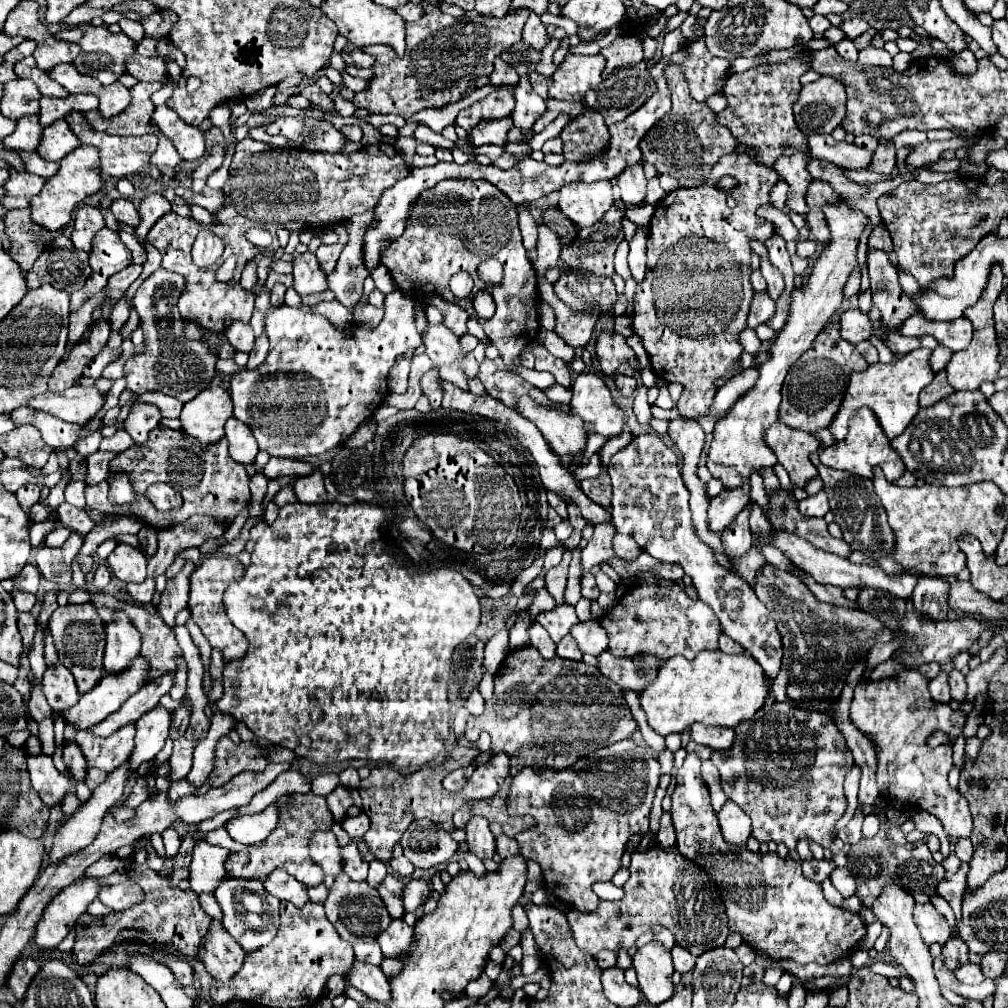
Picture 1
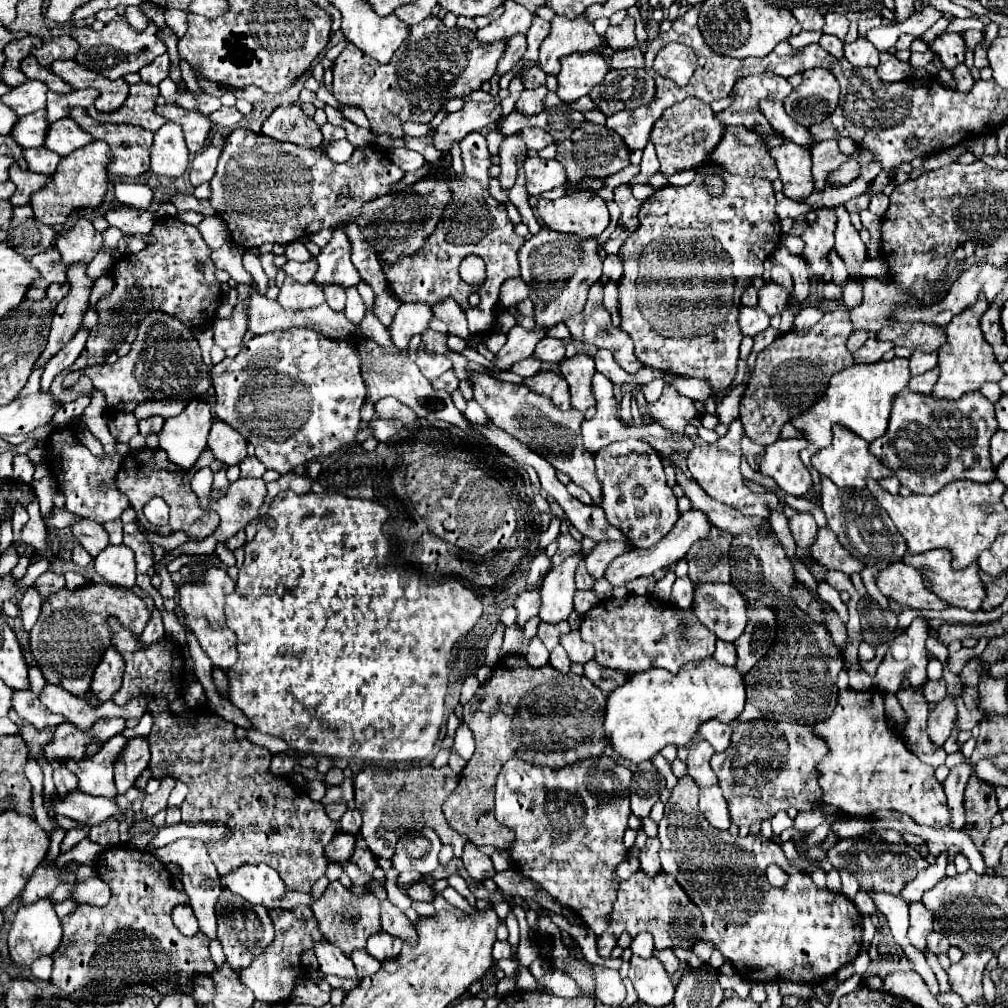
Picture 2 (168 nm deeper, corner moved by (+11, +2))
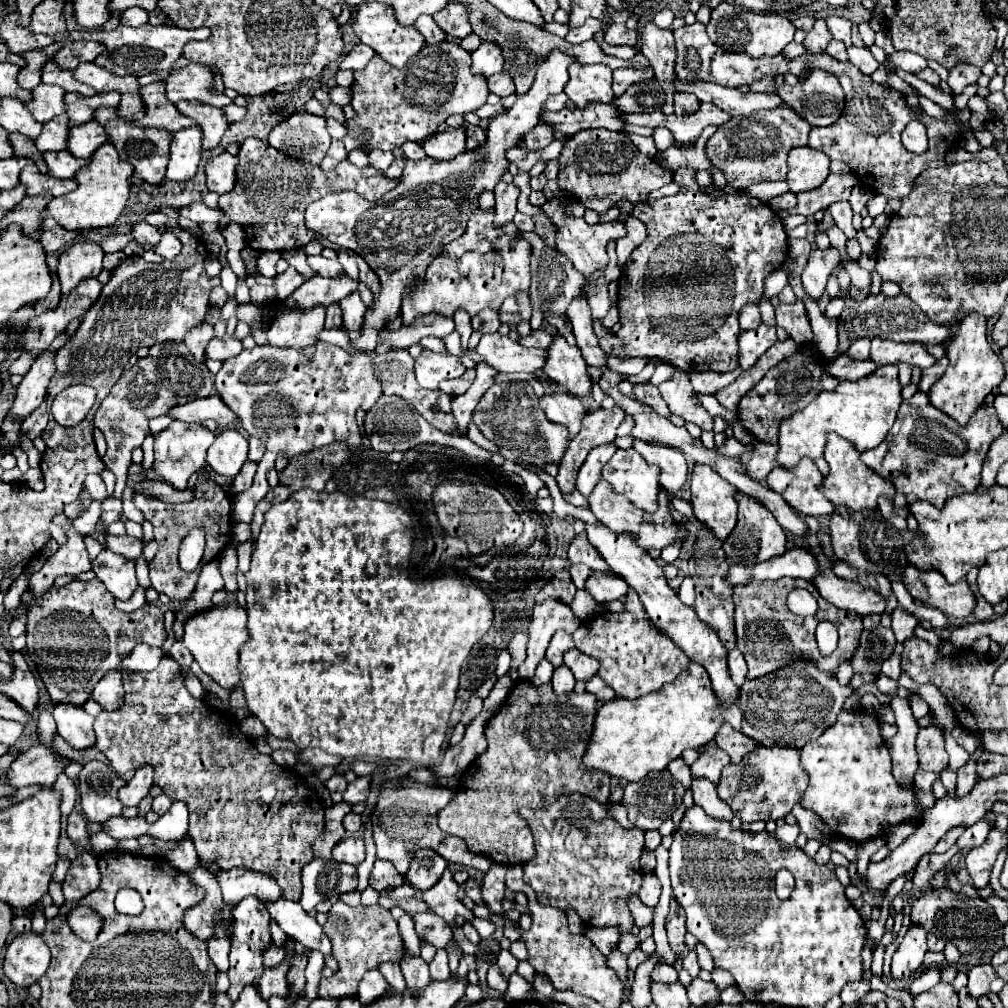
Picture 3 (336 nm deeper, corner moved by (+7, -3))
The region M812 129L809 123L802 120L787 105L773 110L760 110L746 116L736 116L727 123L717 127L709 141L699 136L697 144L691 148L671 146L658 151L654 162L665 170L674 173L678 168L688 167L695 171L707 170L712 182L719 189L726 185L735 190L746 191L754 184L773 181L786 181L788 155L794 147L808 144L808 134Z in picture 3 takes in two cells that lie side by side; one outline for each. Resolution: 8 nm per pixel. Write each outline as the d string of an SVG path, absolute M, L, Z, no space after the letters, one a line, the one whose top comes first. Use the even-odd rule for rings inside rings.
M782 105L773 110L760 110L746 116L732 117L727 123L717 127L715 134L709 138L705 151L709 154L713 167L724 174L726 185L735 190L746 191L750 187L754 187L754 184L786 181L789 152L794 147L808 144L808 134L811 129L812 126L802 120L791 108Z
M699 136L697 144L691 148L679 148L679 146L673 145L667 150L658 151L654 162L672 173L682 167L692 168L695 171L707 170L712 177L712 182L719 189L724 190L726 189L725 176L711 164L709 154L705 151L707 142L703 136Z

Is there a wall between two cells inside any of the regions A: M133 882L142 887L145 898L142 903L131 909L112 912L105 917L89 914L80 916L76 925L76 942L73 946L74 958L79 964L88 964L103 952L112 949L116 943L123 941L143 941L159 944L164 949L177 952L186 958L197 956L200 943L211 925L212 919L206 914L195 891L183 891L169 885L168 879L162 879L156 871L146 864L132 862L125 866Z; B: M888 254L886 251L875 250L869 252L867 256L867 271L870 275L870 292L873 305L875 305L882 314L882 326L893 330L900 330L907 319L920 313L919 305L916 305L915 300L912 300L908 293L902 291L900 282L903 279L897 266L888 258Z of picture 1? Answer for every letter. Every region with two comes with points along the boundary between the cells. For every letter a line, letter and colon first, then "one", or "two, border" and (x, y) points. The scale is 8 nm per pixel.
A: one
B: one

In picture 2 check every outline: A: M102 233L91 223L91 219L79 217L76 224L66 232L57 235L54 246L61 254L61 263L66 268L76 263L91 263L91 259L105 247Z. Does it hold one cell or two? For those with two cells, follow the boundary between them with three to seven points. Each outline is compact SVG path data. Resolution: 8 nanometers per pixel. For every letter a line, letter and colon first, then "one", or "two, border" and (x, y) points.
A: one

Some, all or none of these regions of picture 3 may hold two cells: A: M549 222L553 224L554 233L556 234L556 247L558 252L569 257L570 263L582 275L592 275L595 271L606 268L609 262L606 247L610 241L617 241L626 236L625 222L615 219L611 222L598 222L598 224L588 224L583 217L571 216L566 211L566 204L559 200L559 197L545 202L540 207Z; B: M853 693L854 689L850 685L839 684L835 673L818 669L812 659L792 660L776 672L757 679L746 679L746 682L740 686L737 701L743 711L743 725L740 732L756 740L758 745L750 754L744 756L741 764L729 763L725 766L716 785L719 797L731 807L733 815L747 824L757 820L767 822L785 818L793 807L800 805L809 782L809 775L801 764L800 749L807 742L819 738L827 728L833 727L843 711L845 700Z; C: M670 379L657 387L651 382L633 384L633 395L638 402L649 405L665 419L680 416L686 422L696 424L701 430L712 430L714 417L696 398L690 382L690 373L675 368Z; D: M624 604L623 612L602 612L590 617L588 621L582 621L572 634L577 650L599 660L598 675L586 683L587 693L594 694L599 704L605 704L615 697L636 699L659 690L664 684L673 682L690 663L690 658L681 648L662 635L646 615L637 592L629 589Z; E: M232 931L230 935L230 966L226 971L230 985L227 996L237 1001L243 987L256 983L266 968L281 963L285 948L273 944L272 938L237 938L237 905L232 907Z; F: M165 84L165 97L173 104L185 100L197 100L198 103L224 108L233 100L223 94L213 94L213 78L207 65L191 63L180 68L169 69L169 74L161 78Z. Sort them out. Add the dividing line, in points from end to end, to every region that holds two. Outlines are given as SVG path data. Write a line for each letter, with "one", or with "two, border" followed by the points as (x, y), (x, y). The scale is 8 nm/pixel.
A: one
B: two, border (758, 743), (760, 742), (765, 745), (777, 743), (780, 745), (796, 746), (799, 749)
C: two, border (658, 387), (664, 401), (670, 415)
D: two, border (598, 674), (608, 685), (616, 696)
E: two, border (273, 944), (269, 944), (261, 952), (261, 962), (266, 967)
F: one

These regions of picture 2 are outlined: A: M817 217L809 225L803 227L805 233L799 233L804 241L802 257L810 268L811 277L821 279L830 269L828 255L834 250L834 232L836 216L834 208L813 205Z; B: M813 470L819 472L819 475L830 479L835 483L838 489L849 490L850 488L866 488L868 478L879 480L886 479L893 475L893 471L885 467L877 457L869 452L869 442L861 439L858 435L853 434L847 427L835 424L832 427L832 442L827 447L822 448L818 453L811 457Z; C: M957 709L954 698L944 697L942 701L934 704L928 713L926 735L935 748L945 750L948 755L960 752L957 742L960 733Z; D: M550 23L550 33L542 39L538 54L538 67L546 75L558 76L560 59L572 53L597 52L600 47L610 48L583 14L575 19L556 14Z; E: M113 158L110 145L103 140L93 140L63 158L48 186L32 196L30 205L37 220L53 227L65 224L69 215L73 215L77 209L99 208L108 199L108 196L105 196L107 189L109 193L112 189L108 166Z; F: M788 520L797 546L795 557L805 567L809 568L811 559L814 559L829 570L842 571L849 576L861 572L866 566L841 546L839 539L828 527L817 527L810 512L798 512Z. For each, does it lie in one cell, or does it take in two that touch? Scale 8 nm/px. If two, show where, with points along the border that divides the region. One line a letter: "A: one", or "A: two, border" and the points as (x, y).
A: one
B: one
C: two, border (956, 717), (947, 738), (942, 744), (942, 748)
D: one
E: one
F: two, border (819, 528), (816, 532), (815, 541), (811, 546), (812, 558)

